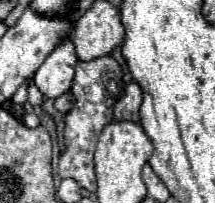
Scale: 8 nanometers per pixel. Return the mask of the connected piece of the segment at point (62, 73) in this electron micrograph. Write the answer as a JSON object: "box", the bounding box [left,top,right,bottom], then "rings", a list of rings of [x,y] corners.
{"box":[34,39,78,99],"rings":[[[66,39],[48,55],[48,59],[34,75],[34,83],[42,91],[42,95],[56,99],[70,91],[76,63],[78,63],[76,49],[72,41]]]}

